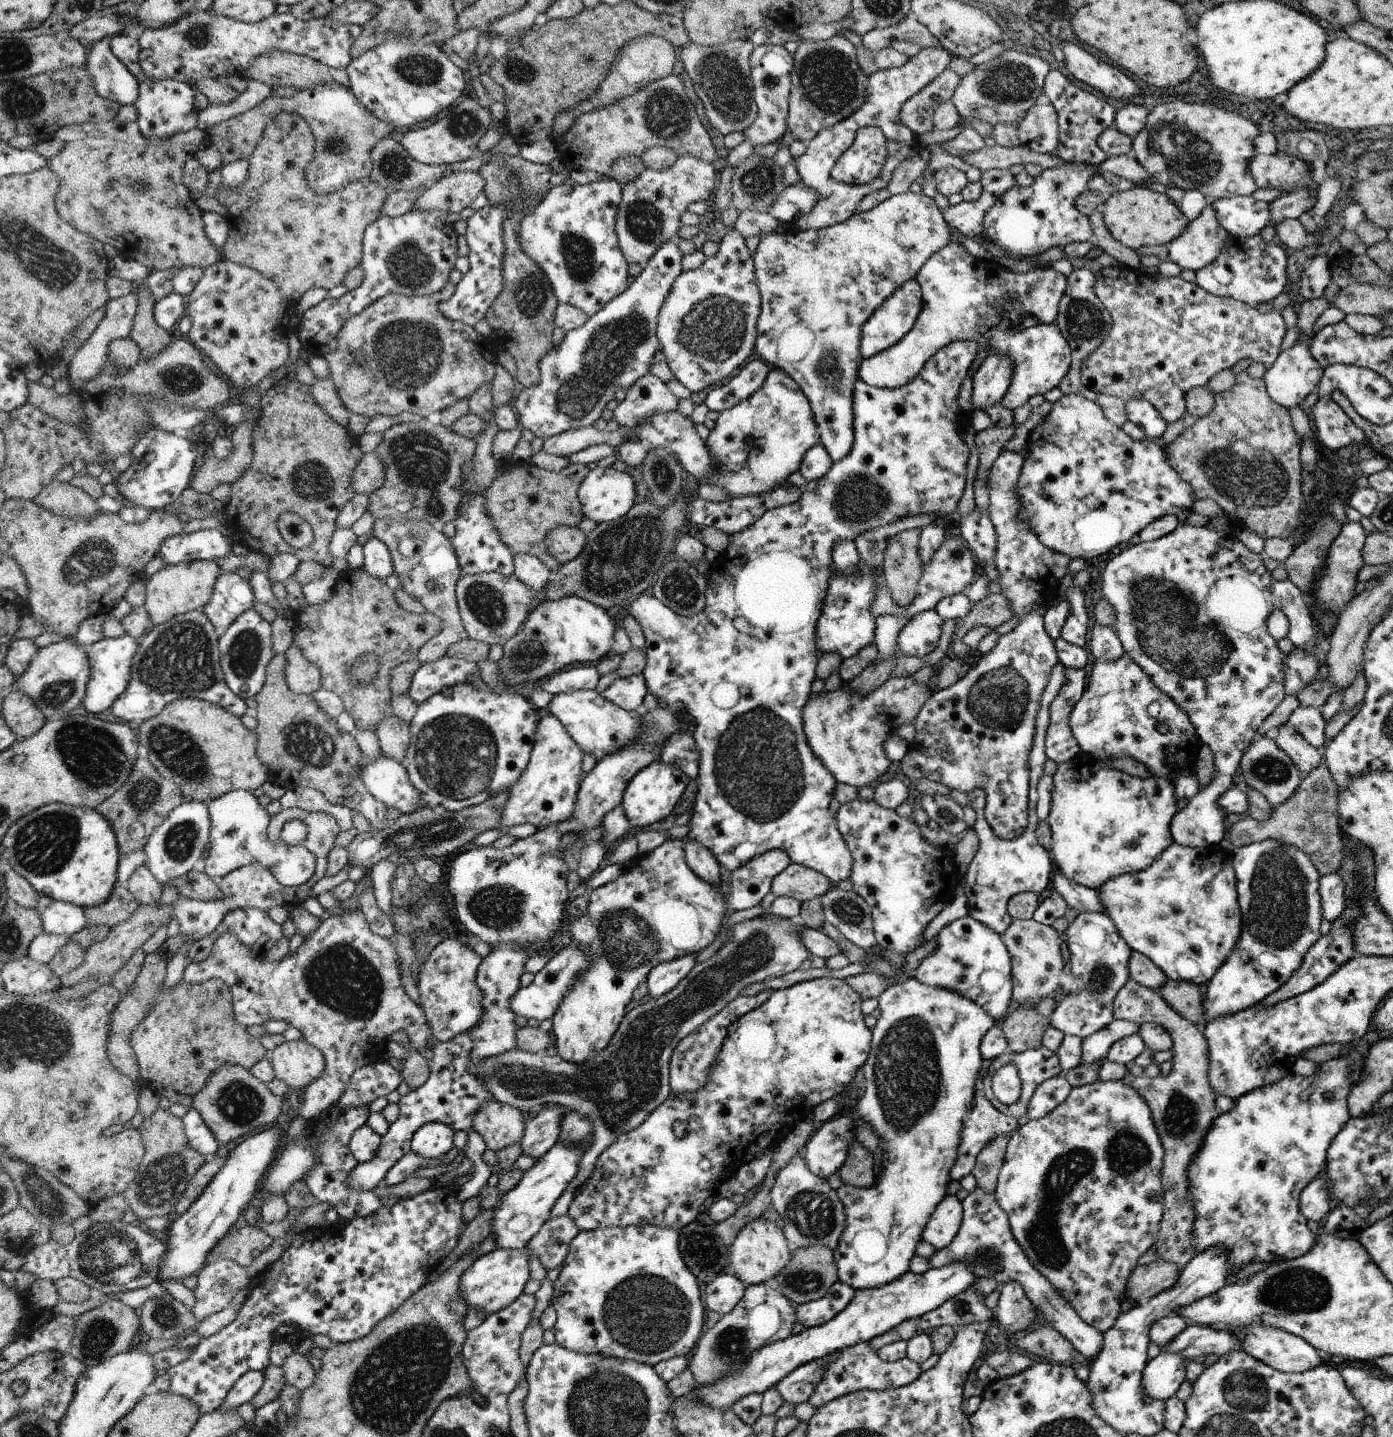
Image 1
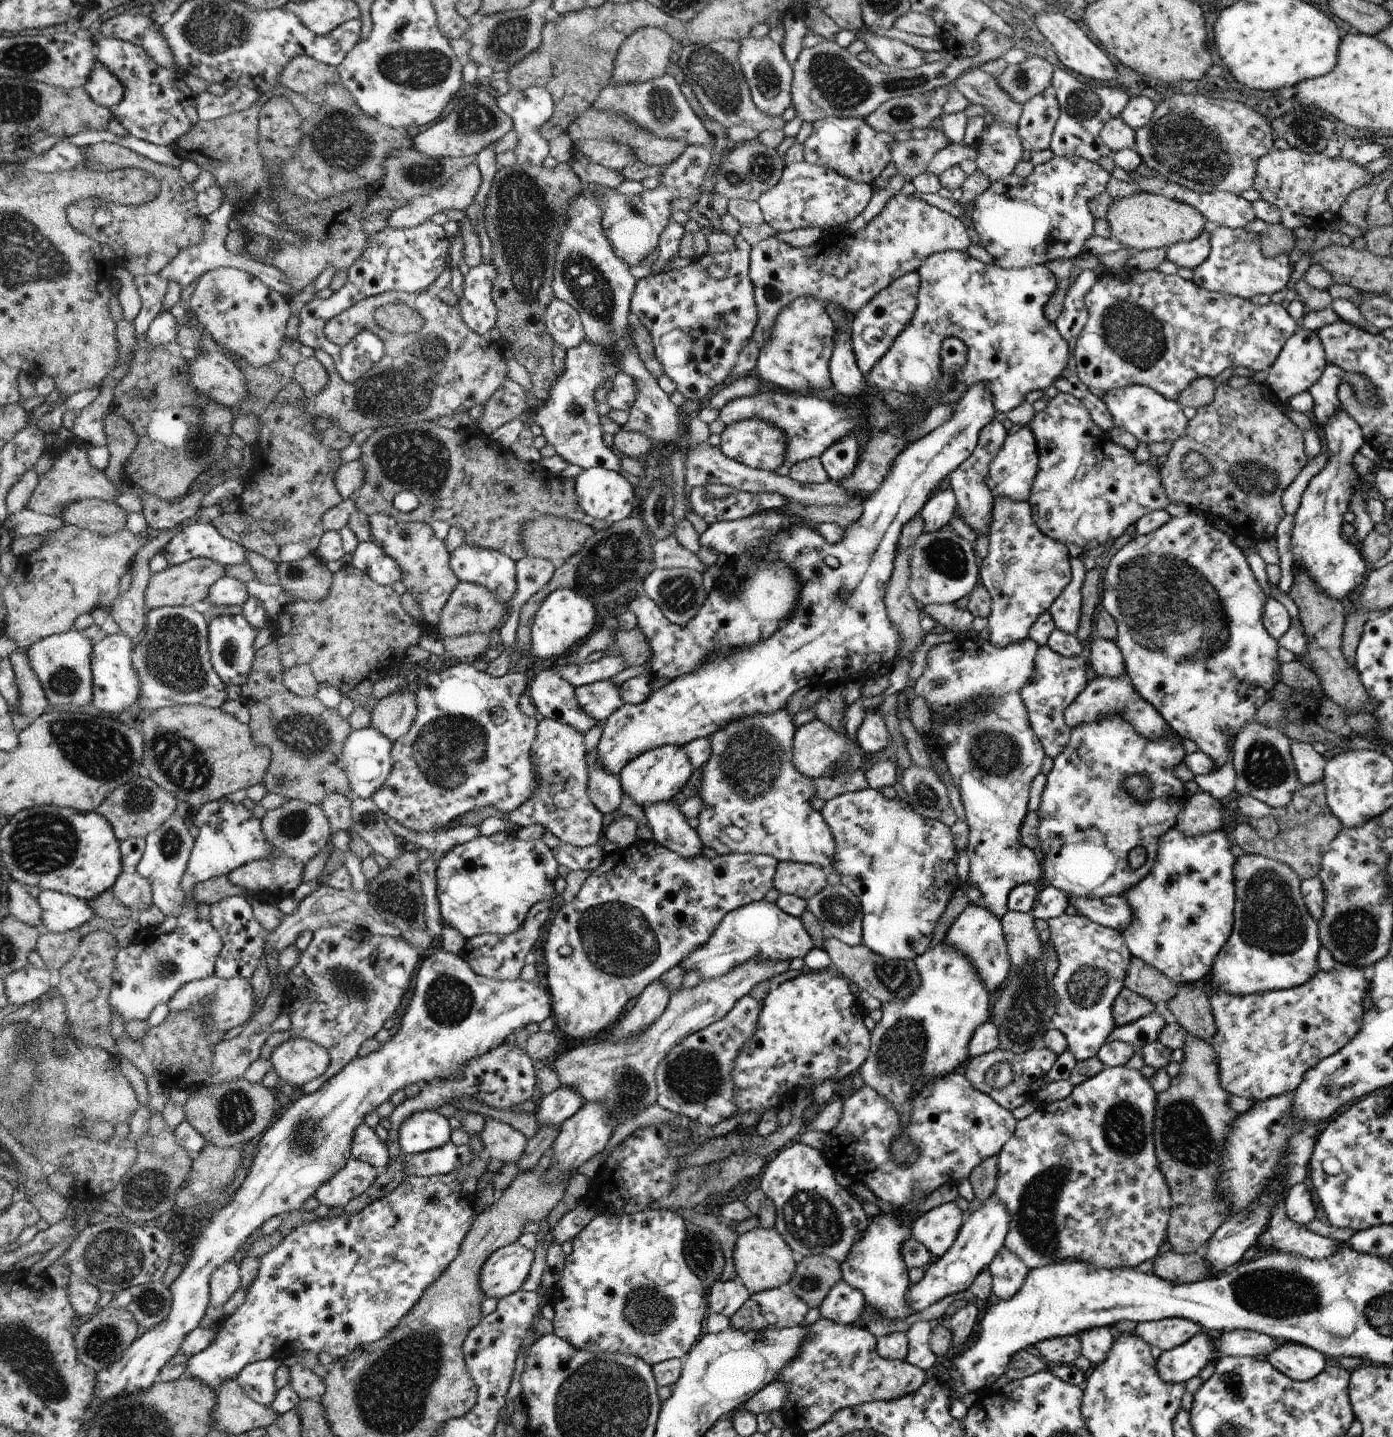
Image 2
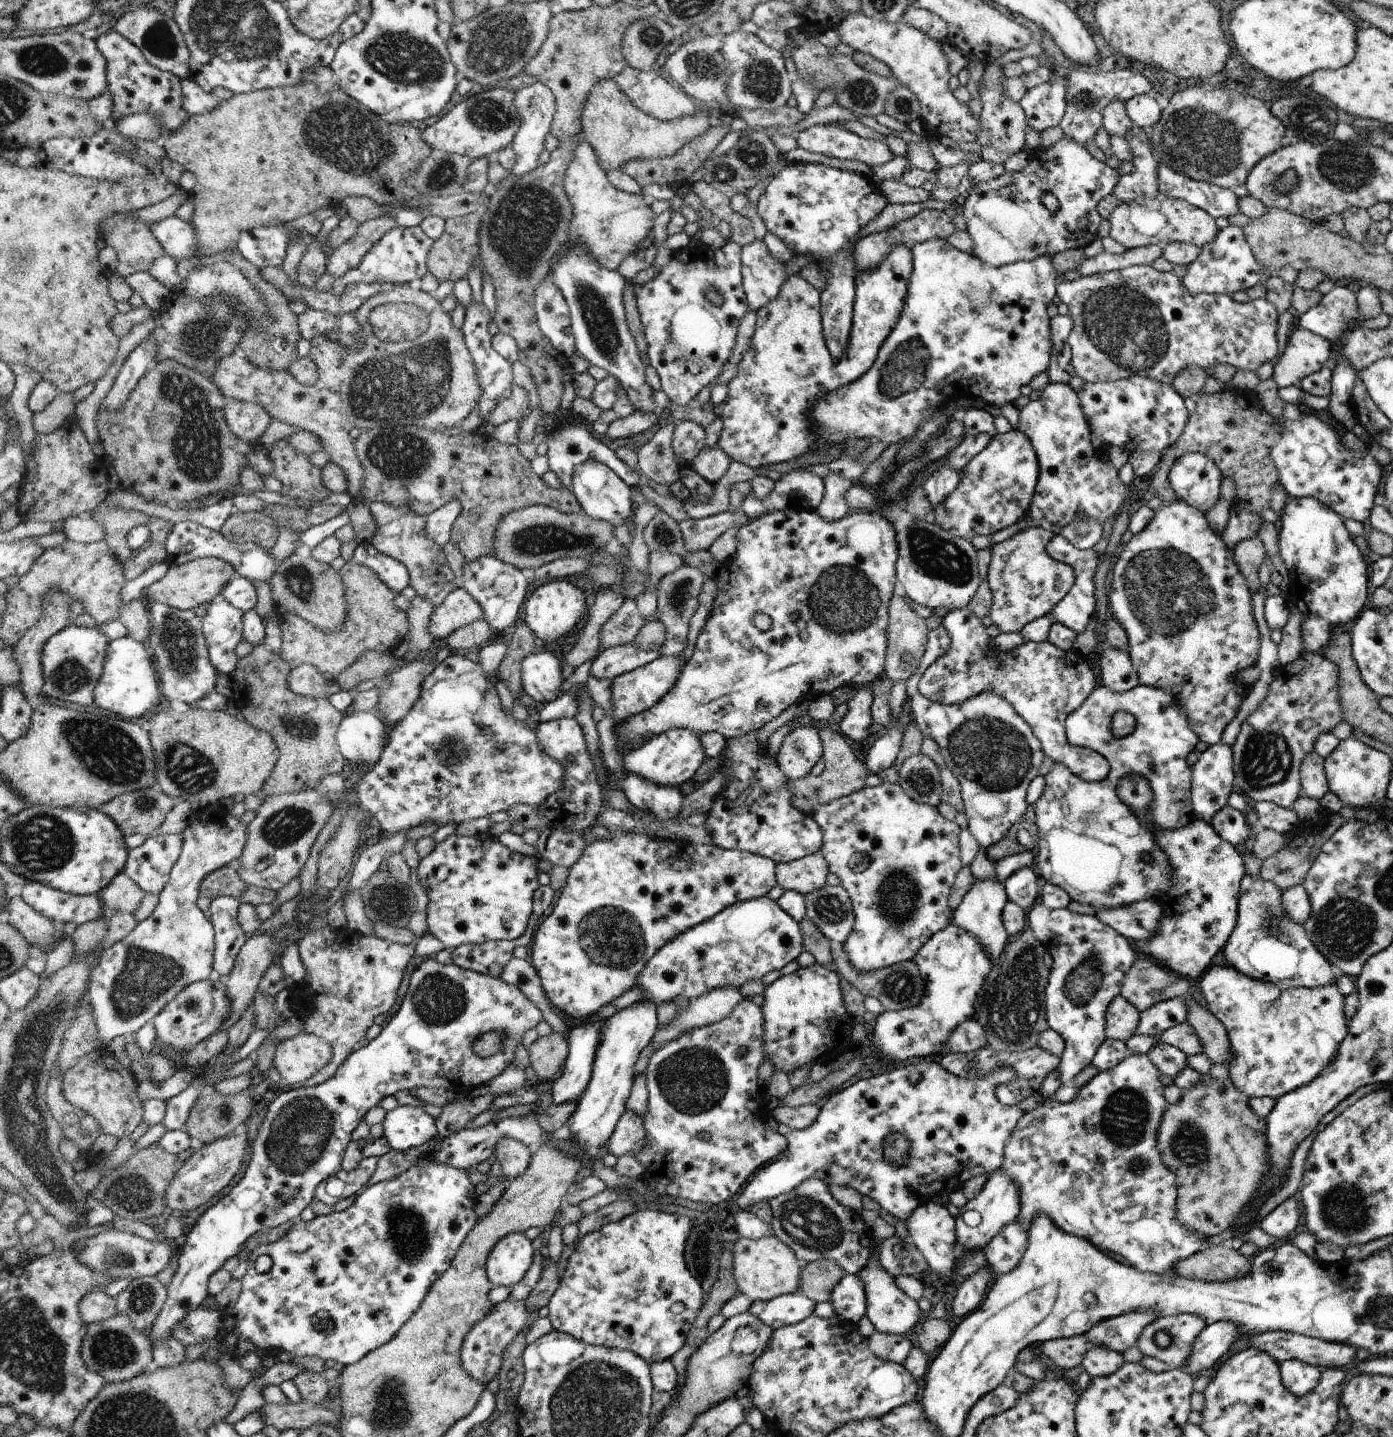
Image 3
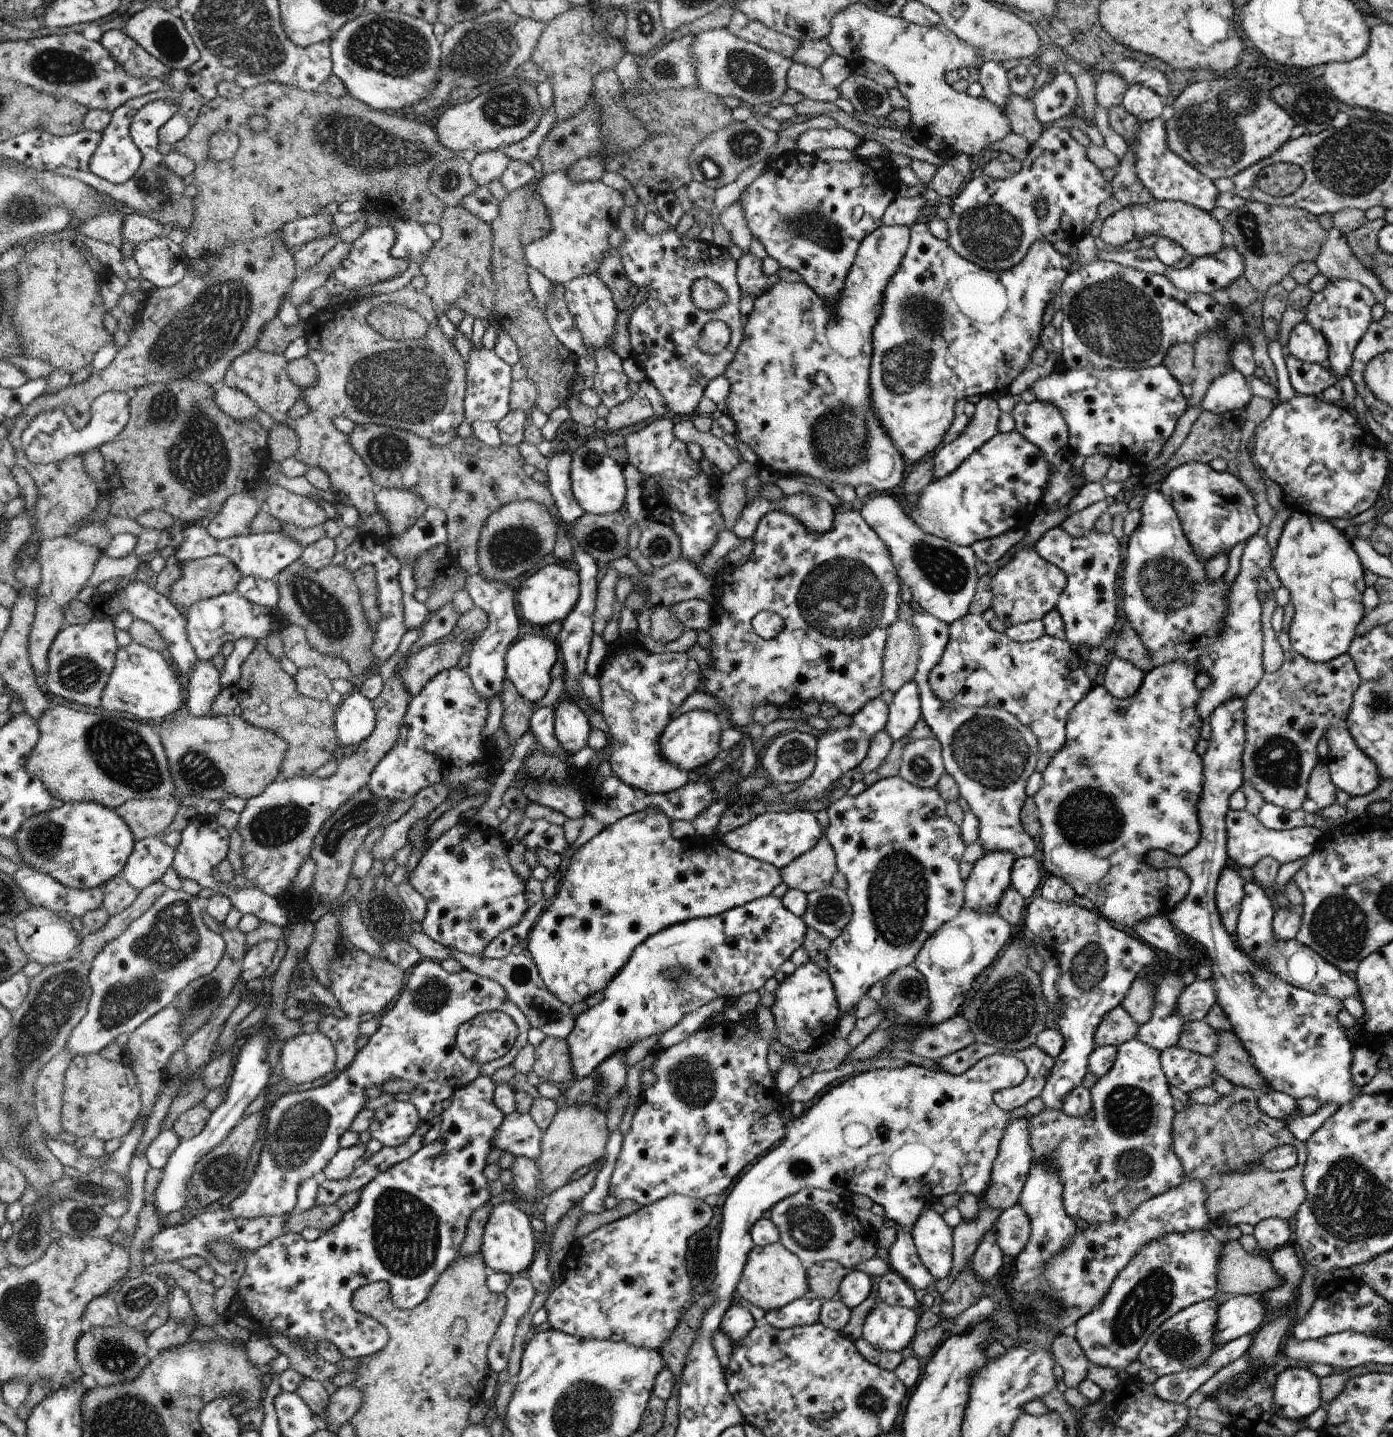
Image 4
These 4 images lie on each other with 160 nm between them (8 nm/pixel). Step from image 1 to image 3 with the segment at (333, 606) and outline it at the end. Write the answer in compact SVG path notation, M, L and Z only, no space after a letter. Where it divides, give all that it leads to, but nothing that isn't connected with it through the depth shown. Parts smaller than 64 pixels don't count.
M348 561L340 568L338 574L342 578L344 596L348 604L348 612L346 612L348 616L340 630L326 634L320 628L312 626L310 621L290 612L281 614L279 620L280 630L282 630L282 650L280 650L282 660L291 669L304 664L316 666L327 682L337 681L340 674L368 650L391 652L411 630L407 612L398 610L394 605L394 600L399 594L384 585L376 576L376 572L372 572L372 568Z

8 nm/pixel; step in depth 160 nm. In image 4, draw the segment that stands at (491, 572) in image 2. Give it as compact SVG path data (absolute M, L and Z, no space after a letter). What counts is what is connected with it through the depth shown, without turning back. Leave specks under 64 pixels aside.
M475 569L470 571L470 575L466 579L465 589L468 591L475 606L480 607L486 612L488 619L486 630L481 632L479 640L476 644L469 645L470 660L468 667L465 669L470 675L475 689L489 703L489 698L501 694L505 677L505 658L508 646L518 639L524 629L520 624L520 620L518 620L516 606L514 606L516 604L514 602L516 589L513 589L508 583L502 581L485 579Z

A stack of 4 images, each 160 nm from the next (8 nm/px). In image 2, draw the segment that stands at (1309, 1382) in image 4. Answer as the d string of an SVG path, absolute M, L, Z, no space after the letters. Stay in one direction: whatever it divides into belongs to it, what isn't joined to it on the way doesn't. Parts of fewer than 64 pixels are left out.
M1282 1343L1266 1360L1291 1379L1308 1382L1318 1376L1330 1362L1320 1351L1298 1343Z

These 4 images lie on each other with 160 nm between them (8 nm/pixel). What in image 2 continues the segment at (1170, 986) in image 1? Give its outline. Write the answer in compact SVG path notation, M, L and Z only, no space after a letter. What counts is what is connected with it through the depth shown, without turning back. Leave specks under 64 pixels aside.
M1189 983L1180 985L1165 1008L1171 1019L1188 1033L1211 1044L1211 1038L1217 1034L1217 1025L1210 998L1201 987Z

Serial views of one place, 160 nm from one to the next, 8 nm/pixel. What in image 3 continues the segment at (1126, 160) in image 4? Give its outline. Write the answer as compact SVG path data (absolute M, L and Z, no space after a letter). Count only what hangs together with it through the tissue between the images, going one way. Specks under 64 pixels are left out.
M1133 125L1124 138L1130 144L1134 170L1130 174L1119 176L1113 194L1119 203L1132 202L1141 197L1157 197L1159 190L1156 166L1160 161L1152 151L1150 133Z

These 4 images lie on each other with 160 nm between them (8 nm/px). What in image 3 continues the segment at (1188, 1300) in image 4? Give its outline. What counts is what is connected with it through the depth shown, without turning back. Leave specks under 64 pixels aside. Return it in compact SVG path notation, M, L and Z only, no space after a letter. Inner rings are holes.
M1131 1053L1120 1064L1116 1064L1114 1068L1110 1068L1108 1071L1100 1071L1099 1074L1096 1074L1092 1078L1092 1081L1079 1090L1072 1102L1064 1104L1064 1102L1060 1103L1059 1101L1054 1101L1052 1098L1047 1098L1039 1108L1023 1114L1023 1119L1019 1121L1018 1127L1007 1142L1002 1170L1008 1172L1008 1178L1012 1178L1020 1186L1022 1207L1020 1208L1018 1222L1026 1230L1026 1233L1030 1230L1032 1220L1036 1216L1046 1214L1050 1220L1056 1222L1056 1226L1062 1232L1068 1232L1072 1236L1088 1240L1102 1253L1112 1252L1112 1254L1122 1256L1124 1263L1134 1268L1134 1270L1138 1270L1142 1274L1156 1274L1158 1276L1168 1276L1168 1278L1179 1276L1178 1272L1176 1272L1176 1264L1180 1260L1186 1260L1186 1258L1194 1256L1196 1252L1205 1250L1206 1234L1202 1234L1200 1230L1198 1232L1188 1230L1176 1218L1176 1202L1178 1198L1176 1180L1178 1178L1176 1178L1176 1172L1172 1172L1170 1168L1166 1168L1166 1164L1162 1160L1162 1154L1158 1150L1158 1130L1164 1116L1164 1110L1169 1106L1164 1098L1165 1086L1161 1082L1162 1075L1146 1054ZM1136 1310L1126 1312L1114 1318L1106 1318L1084 1334L1090 1347L1104 1346L1114 1352L1124 1352L1136 1344L1142 1330L1158 1318L1158 1312L1152 1310Z

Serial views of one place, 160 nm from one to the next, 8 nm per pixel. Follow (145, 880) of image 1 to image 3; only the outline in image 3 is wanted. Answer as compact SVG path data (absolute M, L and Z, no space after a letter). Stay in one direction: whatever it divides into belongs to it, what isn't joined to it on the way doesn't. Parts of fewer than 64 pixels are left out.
M122 872L102 893L108 914L115 912L134 913L145 896L140 886Z

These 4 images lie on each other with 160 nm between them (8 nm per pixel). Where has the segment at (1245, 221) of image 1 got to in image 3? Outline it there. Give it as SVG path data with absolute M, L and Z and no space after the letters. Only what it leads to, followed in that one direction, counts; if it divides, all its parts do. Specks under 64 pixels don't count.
M1161 161L1159 163L1162 166L1156 166L1156 170L1158 170L1158 190L1162 195L1172 199L1184 200L1192 204L1192 206L1208 212L1208 215L1214 219L1228 219L1230 216L1240 213L1240 210L1238 210L1239 198L1237 198L1232 189L1218 187L1208 182L1193 180L1192 178L1188 178L1188 176L1184 176L1184 174L1180 174L1180 172L1176 172L1176 170L1172 170L1168 164L1163 164Z

